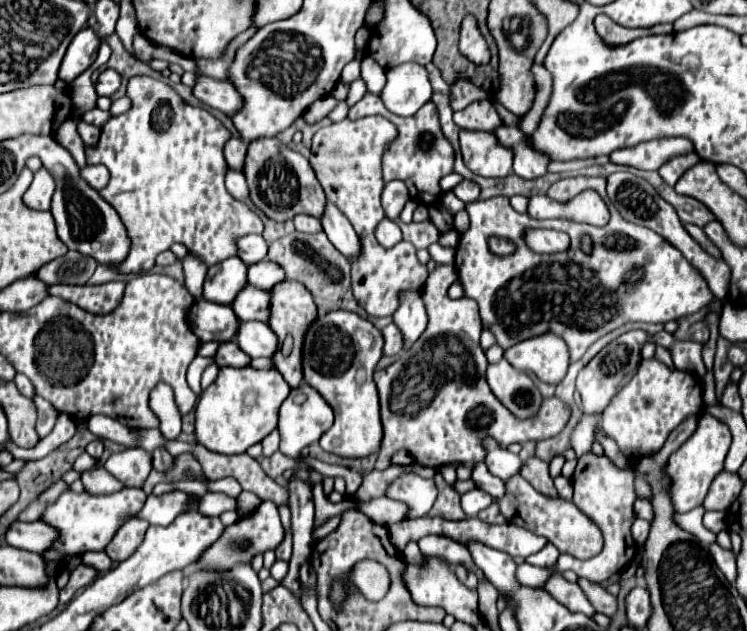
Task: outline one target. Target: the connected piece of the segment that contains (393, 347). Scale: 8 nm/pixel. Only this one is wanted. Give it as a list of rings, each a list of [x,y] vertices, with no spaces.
[[[391,322],[389,326],[385,326],[385,328],[381,330],[381,334],[383,334],[383,338],[385,338],[383,354],[385,354],[385,356],[395,356],[395,354],[399,354],[399,352],[401,352],[401,332],[399,332],[399,328]]]

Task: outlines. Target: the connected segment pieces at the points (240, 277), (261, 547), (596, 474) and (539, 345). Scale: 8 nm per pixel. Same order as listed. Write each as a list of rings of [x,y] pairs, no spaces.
[[[237,256],[211,266],[203,282],[203,298],[217,304],[229,304],[229,300],[233,300],[233,296],[247,284],[245,268],[247,266],[237,260]]]
[[[265,500],[251,516],[241,518],[237,524],[225,528],[225,536],[221,536],[221,540],[217,540],[217,544],[213,544],[213,548],[209,548],[205,556],[201,556],[199,566],[201,568],[233,568],[233,564],[251,562],[255,554],[275,550],[283,538],[285,538],[285,528],[281,524],[277,504]]]
[[[593,452],[581,456],[575,468],[575,474],[573,474],[573,486],[575,486],[573,502],[577,504],[581,512],[591,514],[591,520],[603,532],[605,544],[603,544],[603,550],[591,560],[580,561],[568,554],[560,554],[557,560],[557,572],[573,570],[577,576],[587,578],[595,584],[601,584],[609,580],[613,574],[621,572],[635,558],[637,546],[631,538],[631,524],[637,518],[633,510],[633,502],[635,502],[633,480],[635,480],[633,472],[619,470],[615,464],[609,462],[607,456],[595,456]]]
[[[551,332],[511,346],[505,350],[505,358],[515,368],[533,372],[541,382],[547,384],[559,384],[569,368],[567,344]]]

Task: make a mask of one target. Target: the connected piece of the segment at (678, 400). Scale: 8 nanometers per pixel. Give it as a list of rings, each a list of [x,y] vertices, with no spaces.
[[[651,358],[641,360],[637,374],[613,396],[611,404],[605,408],[601,418],[601,428],[609,434],[621,452],[631,458],[631,454],[657,452],[685,416],[699,414],[703,410],[701,382],[689,372],[667,368],[663,362]]]

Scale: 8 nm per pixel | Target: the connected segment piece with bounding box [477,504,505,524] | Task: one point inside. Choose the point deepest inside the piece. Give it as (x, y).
(491, 516)

